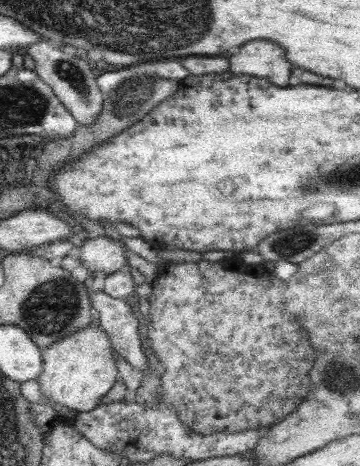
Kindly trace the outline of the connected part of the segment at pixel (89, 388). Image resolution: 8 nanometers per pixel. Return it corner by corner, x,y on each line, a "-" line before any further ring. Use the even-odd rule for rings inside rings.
89,325
44,347
40,350
42,366
36,391
44,395
48,401
76,413
93,410
117,380
112,350
106,333
100,327

